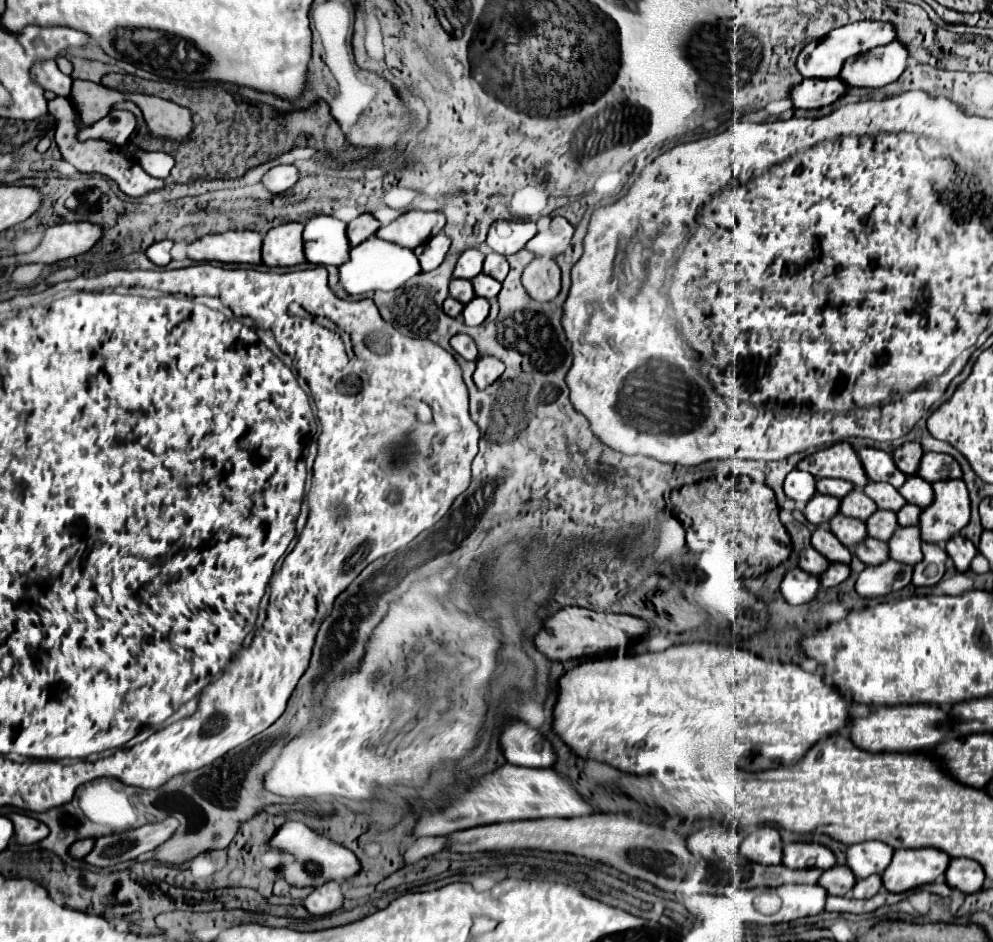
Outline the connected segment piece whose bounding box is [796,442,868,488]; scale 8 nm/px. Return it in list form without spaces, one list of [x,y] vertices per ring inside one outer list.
[[[838,442],[802,458],[796,464],[796,470],[808,472],[814,478],[842,478],[858,488],[868,484],[868,476],[864,476],[864,468],[848,442]]]

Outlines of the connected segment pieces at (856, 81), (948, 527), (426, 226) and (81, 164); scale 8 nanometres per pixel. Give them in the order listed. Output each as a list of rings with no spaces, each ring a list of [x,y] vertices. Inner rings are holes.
[[[896,40],[888,46],[878,46],[876,50],[868,50],[868,54],[858,54],[856,58],[848,58],[844,62],[844,70],[840,80],[846,86],[860,88],[880,88],[900,78],[908,62],[906,48]]]
[[[962,480],[934,482],[932,506],[920,512],[920,534],[924,542],[946,542],[970,520],[970,498]]]
[[[410,210],[390,222],[388,226],[382,226],[376,236],[394,244],[400,244],[404,248],[414,250],[416,246],[428,242],[432,236],[436,236],[446,224],[446,218],[442,212],[422,212],[422,210]]]
[[[54,98],[48,102],[48,112],[54,116],[56,120],[56,144],[62,152],[62,158],[68,160],[78,172],[98,172],[98,174],[106,174],[108,178],[112,178],[120,190],[128,196],[144,196],[148,192],[154,192],[154,190],[160,190],[166,186],[166,180],[162,178],[154,178],[150,174],[146,174],[140,164],[134,160],[134,158],[128,158],[124,156],[122,148],[118,146],[112,146],[110,142],[78,142],[76,140],[76,124],[74,124],[74,108],[72,108],[72,102],[68,98]]]

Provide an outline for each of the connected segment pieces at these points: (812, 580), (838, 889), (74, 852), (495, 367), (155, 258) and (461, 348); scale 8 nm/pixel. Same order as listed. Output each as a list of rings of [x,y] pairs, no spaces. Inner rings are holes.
[[[800,568],[788,570],[780,582],[780,592],[788,604],[806,604],[816,596],[818,590],[818,578]]]
[[[834,866],[834,868],[826,870],[818,882],[818,886],[824,886],[824,890],[828,890],[828,896],[832,896],[832,894],[846,896],[854,884],[856,884],[856,878],[852,876],[852,872],[846,866]]]
[[[88,838],[88,840],[76,840],[70,848],[68,848],[68,854],[72,856],[72,858],[84,858],[90,850],[92,850],[92,846],[94,846],[94,840],[92,838]]]
[[[482,356],[482,358],[478,358],[476,360],[476,372],[474,372],[476,386],[480,390],[486,388],[486,386],[490,386],[492,382],[496,382],[502,376],[504,368],[506,366],[498,358],[494,358],[494,356]]]
[[[160,240],[160,242],[152,244],[144,254],[156,266],[166,266],[170,262],[170,248],[172,248],[172,242],[170,240]]]
[[[456,334],[450,338],[450,346],[466,360],[476,360],[478,358],[478,350],[474,340],[468,334]]]

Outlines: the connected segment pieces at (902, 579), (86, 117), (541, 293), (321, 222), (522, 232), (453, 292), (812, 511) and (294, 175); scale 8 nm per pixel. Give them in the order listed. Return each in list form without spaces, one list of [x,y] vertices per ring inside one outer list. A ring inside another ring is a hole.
[[[890,560],[878,566],[866,566],[856,580],[856,592],[862,598],[888,596],[890,592],[908,586],[910,580],[912,580],[912,566]]]
[[[74,80],[70,98],[74,100],[82,122],[90,124],[90,122],[104,118],[110,112],[112,104],[124,100],[124,94],[118,90],[110,90],[102,84],[96,84],[96,82]]]
[[[534,258],[522,272],[522,286],[530,298],[550,302],[560,292],[560,268],[552,258]]]
[[[314,216],[304,228],[304,254],[312,264],[342,266],[350,258],[346,224],[334,216]]]
[[[496,220],[490,230],[486,244],[498,254],[516,254],[526,246],[530,238],[536,236],[534,222],[520,222],[520,220]]]
[[[452,280],[450,282],[450,296],[456,298],[458,302],[462,304],[468,304],[476,294],[474,294],[474,288],[472,288],[472,282],[470,280]]]
[[[814,494],[804,508],[804,516],[812,524],[824,524],[838,512],[838,506],[840,506],[838,498],[826,494]]]
[[[286,164],[286,166],[276,166],[272,168],[268,174],[266,174],[266,188],[272,192],[272,194],[282,194],[286,192],[288,188],[292,188],[296,182],[300,180],[300,172],[296,166],[292,164]]]

